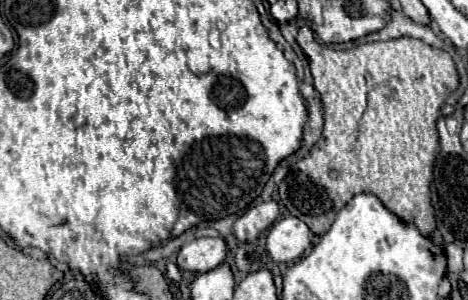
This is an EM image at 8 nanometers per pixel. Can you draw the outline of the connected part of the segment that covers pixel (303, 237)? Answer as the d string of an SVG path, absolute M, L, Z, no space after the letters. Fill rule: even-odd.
M283 217L269 227L267 253L277 263L291 263L311 245L309 227L297 217Z

